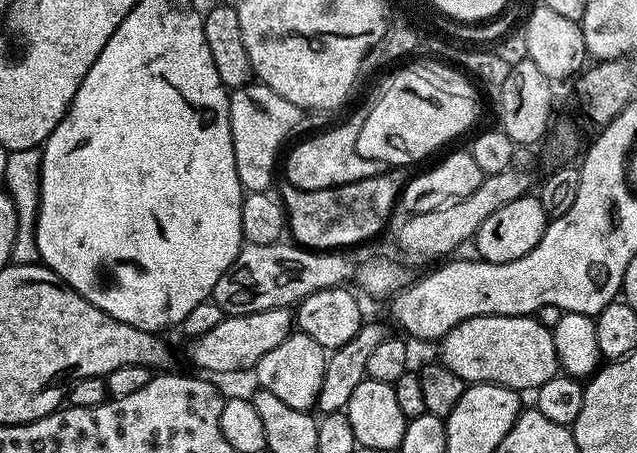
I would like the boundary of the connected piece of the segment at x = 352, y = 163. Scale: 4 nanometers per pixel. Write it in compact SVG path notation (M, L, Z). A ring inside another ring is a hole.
M356 111L345 123L332 127L329 131L320 131L309 139L304 139L288 155L288 160L283 160L282 175L287 182L294 184L298 189L313 191L314 189L330 189L338 185L346 185L354 181L362 181L366 177L380 175L386 170L382 161L374 161L370 157L362 157L358 153L356 142L358 133L362 129L365 112Z

